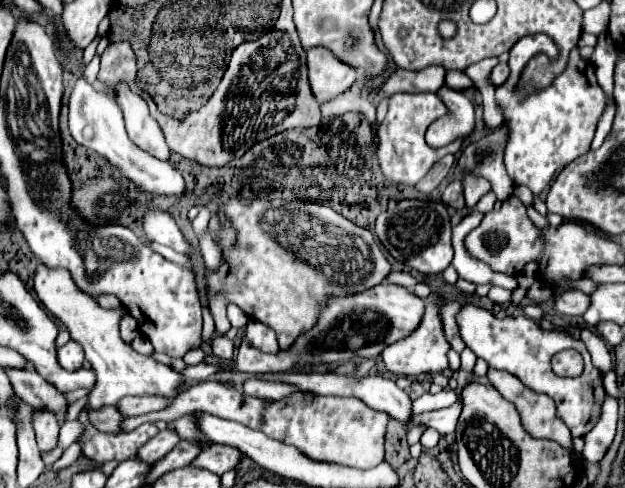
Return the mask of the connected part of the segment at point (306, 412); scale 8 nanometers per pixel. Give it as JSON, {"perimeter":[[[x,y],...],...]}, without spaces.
{"perimeter":[[[204,381],[182,391],[170,407],[158,413],[126,418],[122,423],[122,430],[130,432],[146,422],[176,421],[178,417],[184,417],[190,411],[208,411],[212,415],[242,423],[256,431],[260,429],[270,439],[288,443],[298,451],[304,451],[304,455],[310,455],[310,459],[320,459],[324,463],[340,463],[344,467],[368,469],[384,461],[384,433],[386,423],[390,419],[388,415],[366,407],[360,399],[354,397],[320,397],[304,391],[296,391],[284,399],[272,401],[248,397],[218,381]]]}

